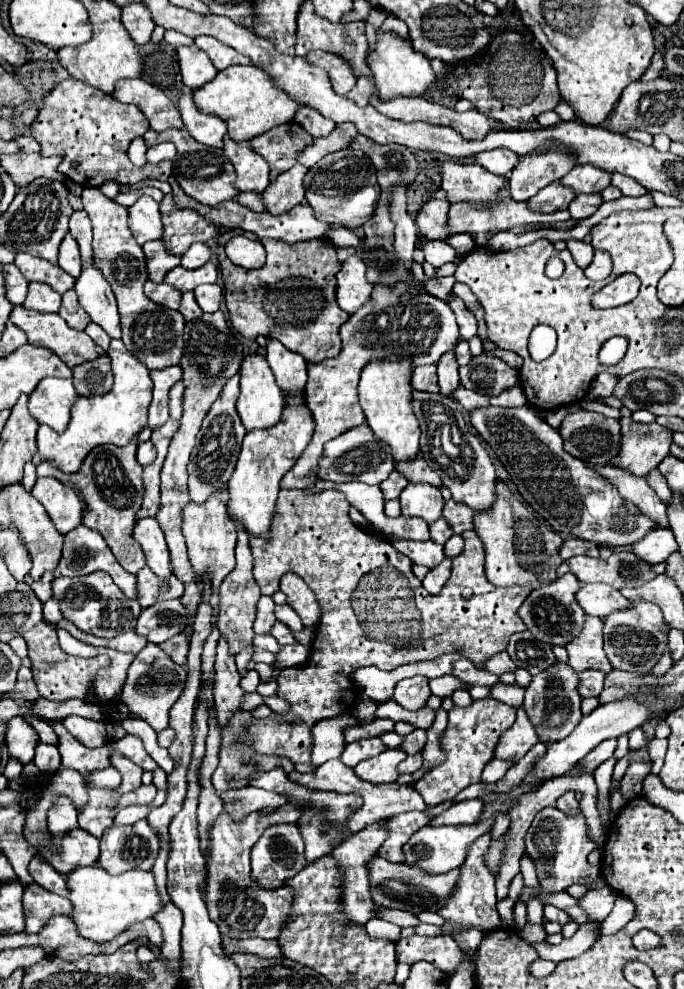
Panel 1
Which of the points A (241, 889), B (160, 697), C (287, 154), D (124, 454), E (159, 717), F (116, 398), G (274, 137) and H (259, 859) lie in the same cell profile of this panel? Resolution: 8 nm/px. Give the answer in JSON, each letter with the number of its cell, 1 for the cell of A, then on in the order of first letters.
{"A":1,"B":2,"C":3,"D":4,"E":2,"F":5,"G":3,"H":6}

